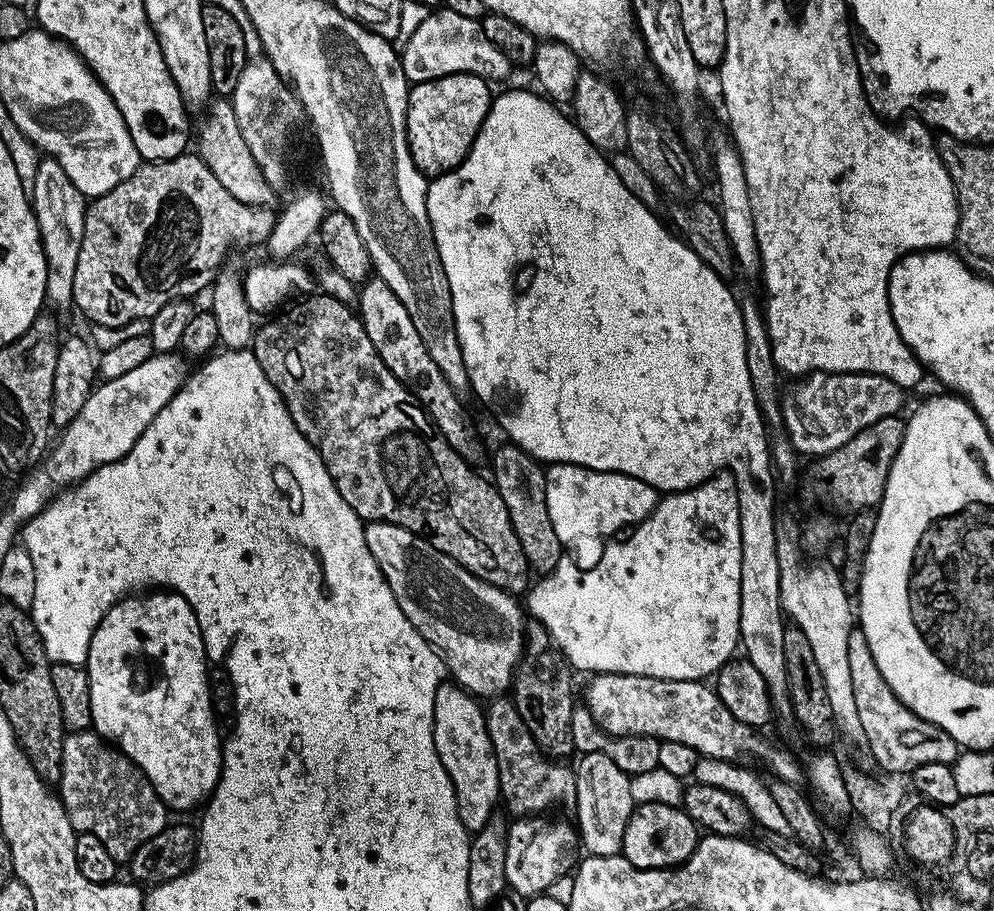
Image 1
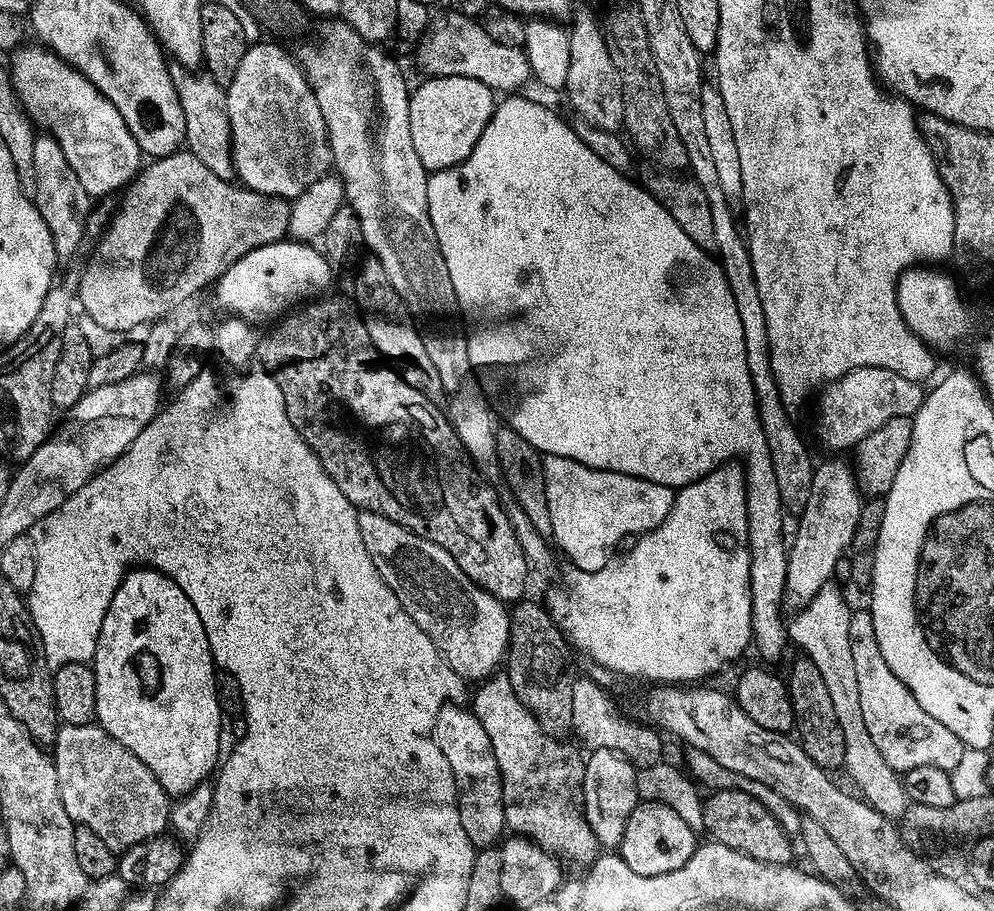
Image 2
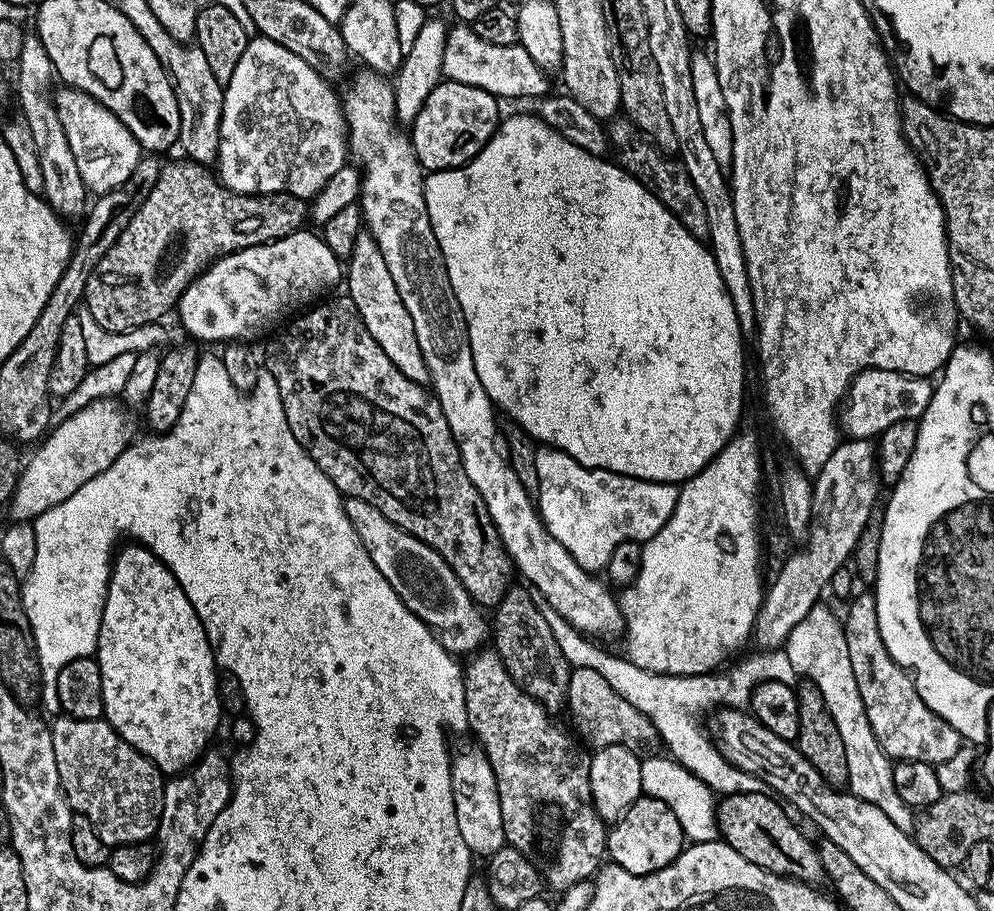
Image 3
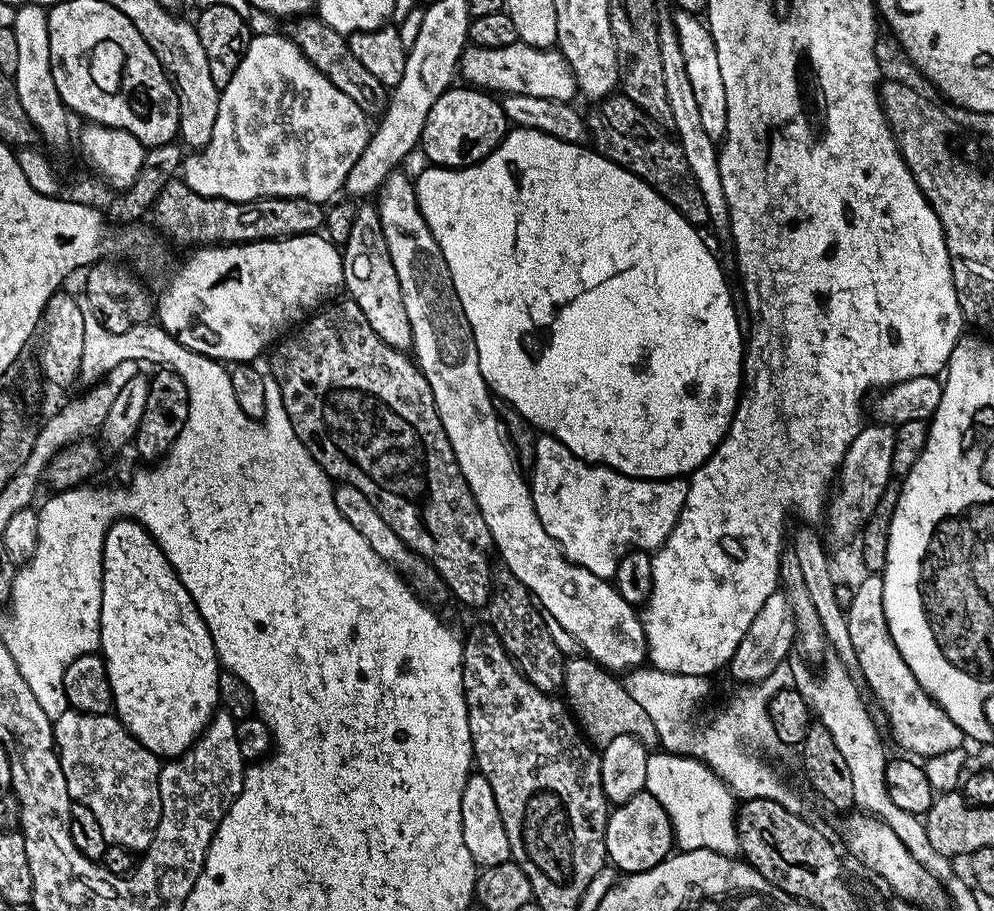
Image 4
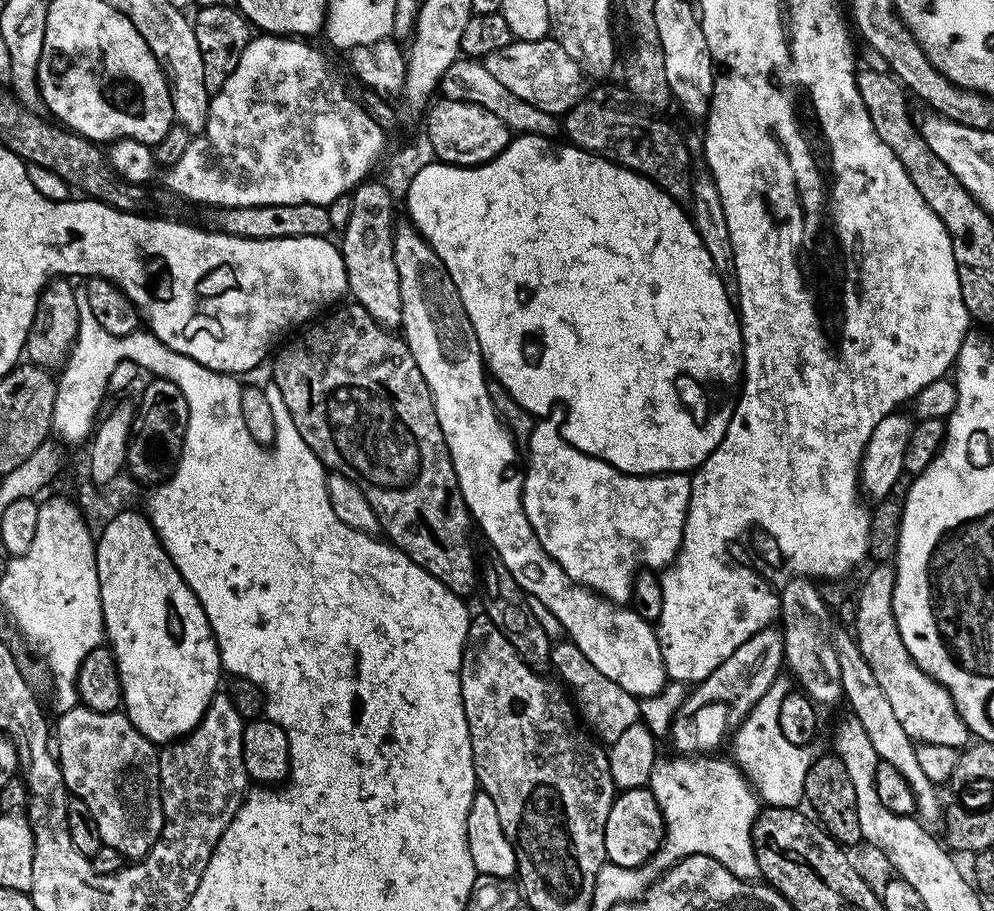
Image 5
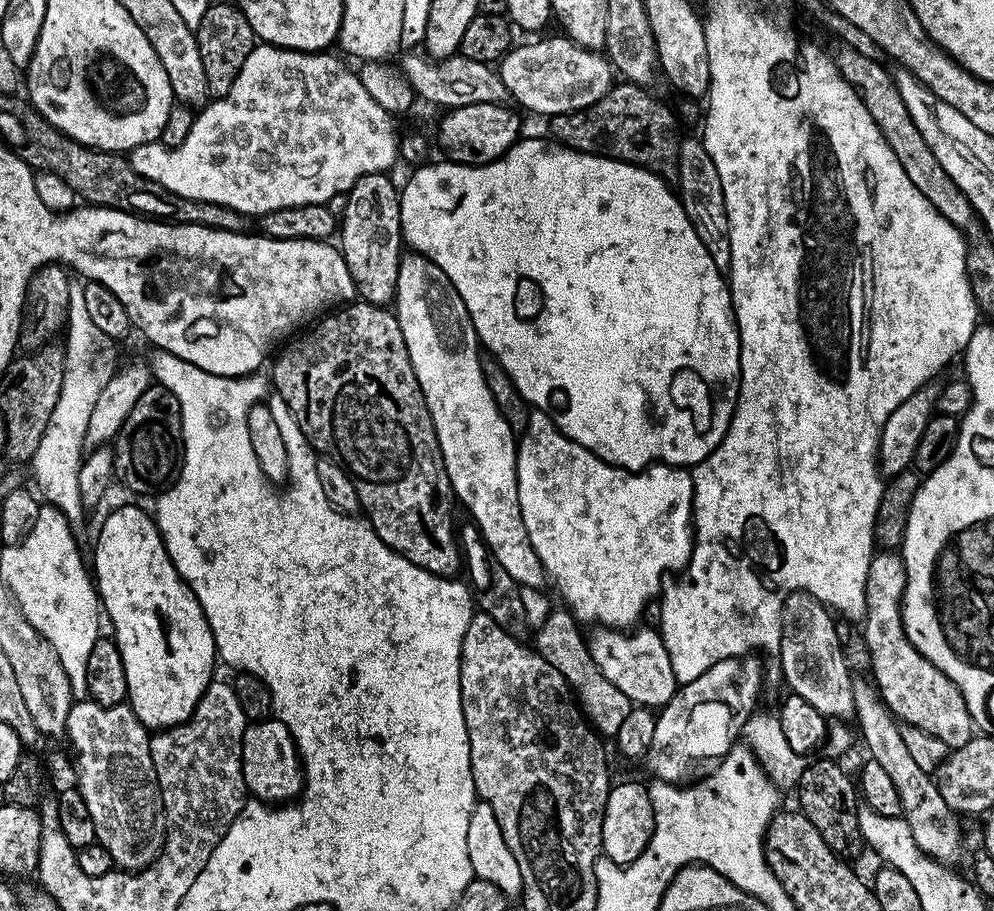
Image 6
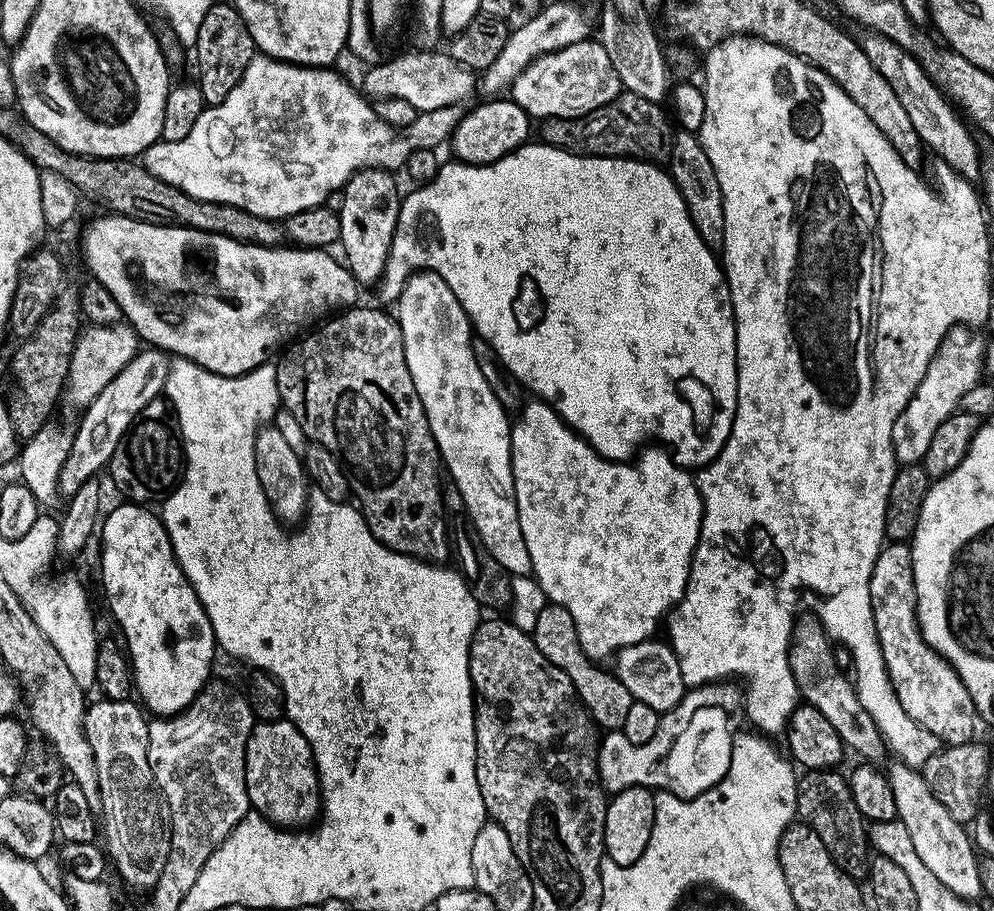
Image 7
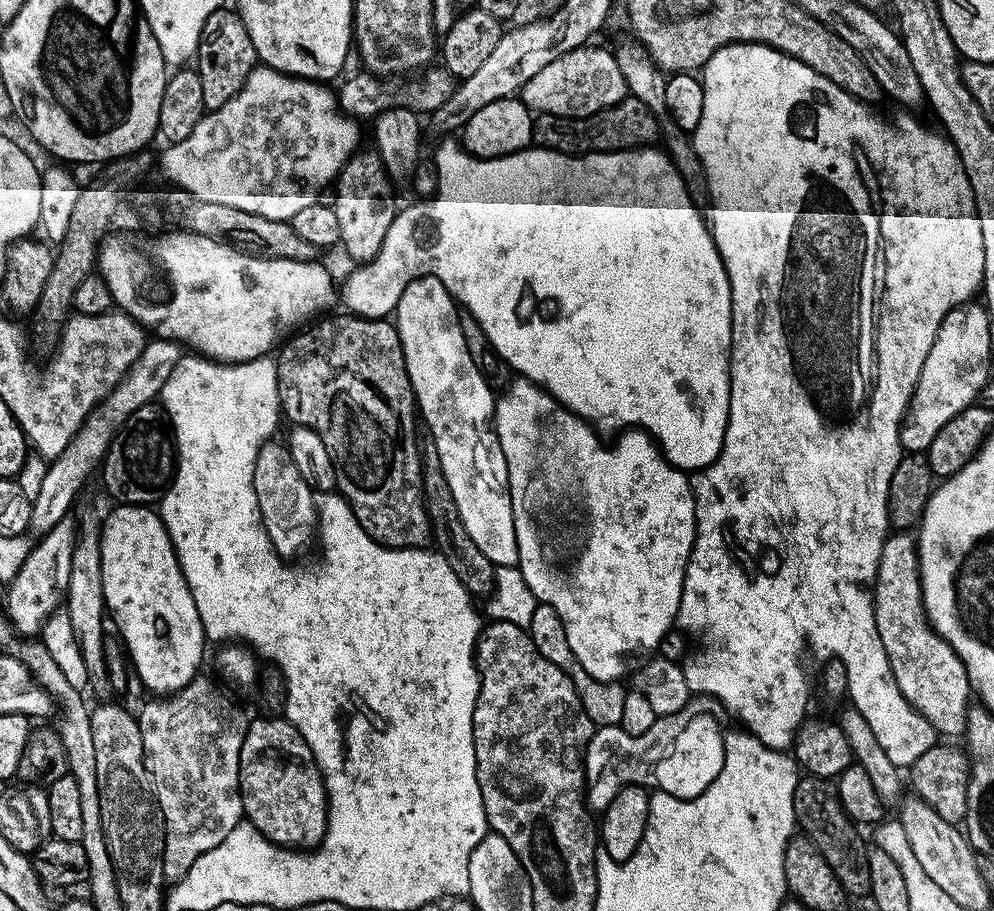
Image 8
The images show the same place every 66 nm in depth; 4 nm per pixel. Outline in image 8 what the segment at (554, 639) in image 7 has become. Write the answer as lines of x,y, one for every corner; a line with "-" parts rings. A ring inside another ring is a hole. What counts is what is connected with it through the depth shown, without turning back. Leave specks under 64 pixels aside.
537,603
533,620
530,622
526,631
538,646
540,653
546,658
550,658
550,662
554,662
554,666
558,666
568,675
570,682
574,682
574,686
578,690
578,698
582,702
586,714
592,719
593,725
619,725
620,719
622,718
622,710
625,709
625,701
629,689
620,682
607,684
598,678
590,678
590,674
586,674
586,670
582,670
582,662
578,662
578,658
574,658
574,654
570,650
570,642
566,640
564,623
562,622
562,618
558,618
554,606

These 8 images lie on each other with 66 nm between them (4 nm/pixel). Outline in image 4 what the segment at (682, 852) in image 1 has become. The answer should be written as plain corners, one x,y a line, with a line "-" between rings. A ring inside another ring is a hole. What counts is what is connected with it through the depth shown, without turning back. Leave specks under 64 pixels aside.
643,790
634,794
625,804
615,805
609,811
606,826
608,860
621,868
621,873
645,872
667,860
674,852
672,820
662,802

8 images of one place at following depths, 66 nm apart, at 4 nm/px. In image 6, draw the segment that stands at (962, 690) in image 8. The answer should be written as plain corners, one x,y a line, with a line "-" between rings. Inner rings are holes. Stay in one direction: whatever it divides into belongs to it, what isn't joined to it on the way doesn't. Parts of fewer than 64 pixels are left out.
880,550
873,555
870,570
866,574
864,644
868,647
868,660
872,663
874,687
885,707
897,721
905,720
908,728
918,730
946,742
950,749
958,749
974,736
974,721
968,713
962,694
919,652
906,638
900,606
904,603
904,587
907,575
904,561
895,551

